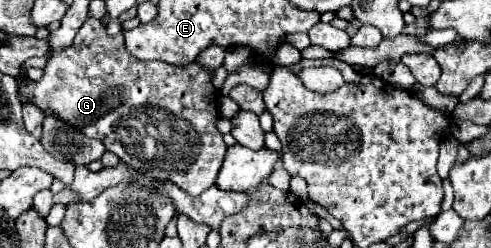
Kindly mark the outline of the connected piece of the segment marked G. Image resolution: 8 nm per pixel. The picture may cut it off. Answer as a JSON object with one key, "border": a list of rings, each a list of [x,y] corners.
{"border":[[[89,17],[75,35],[73,45],[53,55],[43,71],[45,75],[33,83],[17,79],[21,103],[33,103],[41,107],[43,113],[67,121],[83,135],[103,141],[107,151],[115,153],[123,163],[135,165],[135,169],[143,169],[143,173],[151,173],[151,177],[175,181],[175,185],[191,195],[199,195],[215,183],[227,145],[217,129],[219,111],[215,105],[219,103],[219,91],[211,85],[213,73],[209,69],[197,63],[177,67],[163,61],[141,61],[125,49],[123,33],[109,35],[99,19]]]}

